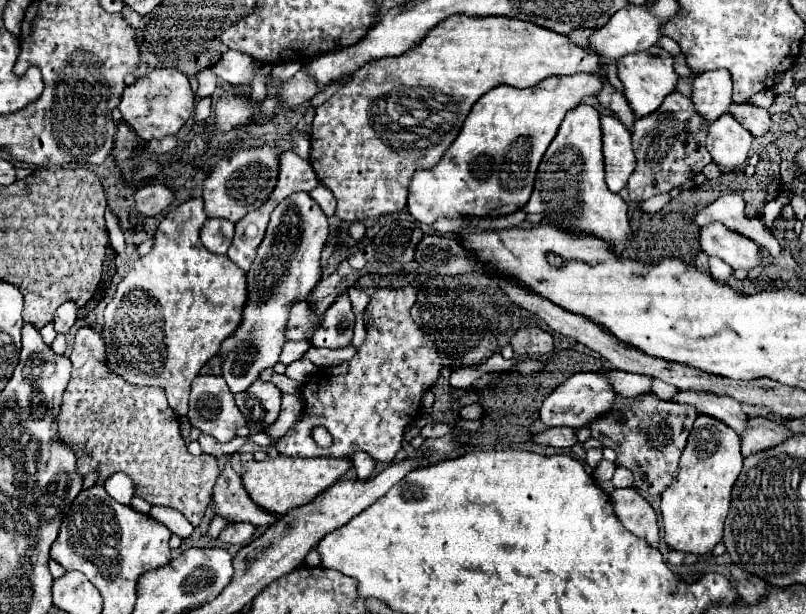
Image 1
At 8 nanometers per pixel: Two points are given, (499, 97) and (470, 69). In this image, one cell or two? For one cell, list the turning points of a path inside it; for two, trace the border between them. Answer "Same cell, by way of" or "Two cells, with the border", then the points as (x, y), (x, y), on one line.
Two cells, with the border (459, 134), (472, 106), (486, 92), (501, 85), (511, 86), (515, 89), (531, 88), (543, 82), (546, 78), (550, 78)

